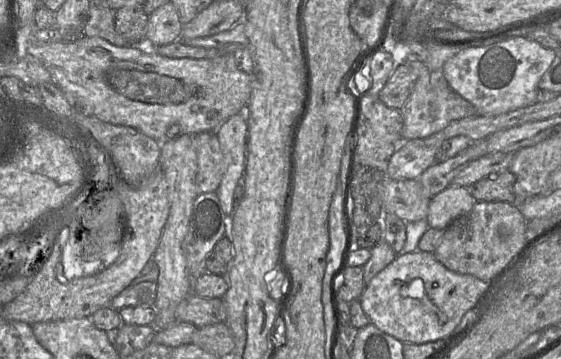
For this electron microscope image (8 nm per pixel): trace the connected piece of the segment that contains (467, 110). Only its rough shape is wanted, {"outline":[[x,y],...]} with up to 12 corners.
{"outline":[[424,62],[400,108],[403,141],[479,115],[450,87],[433,88]]}

